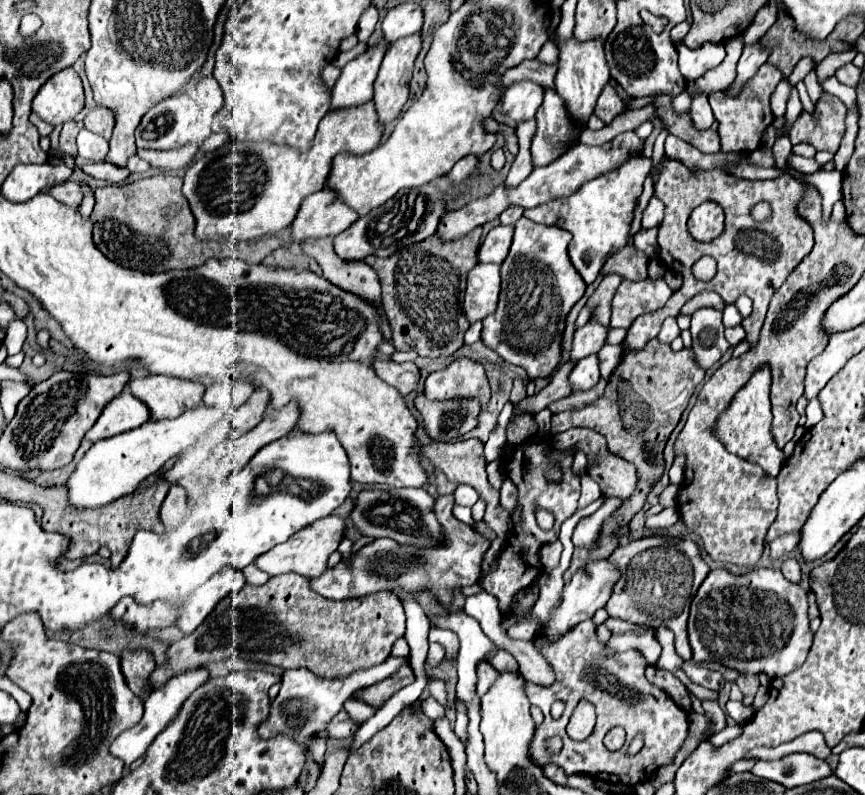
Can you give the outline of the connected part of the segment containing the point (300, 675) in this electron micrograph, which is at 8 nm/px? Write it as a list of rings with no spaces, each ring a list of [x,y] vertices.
[[[389,656],[383,664],[367,668],[367,670],[355,670],[349,676],[339,676],[333,680],[325,680],[315,676],[313,672],[305,670],[305,668],[297,668],[291,672],[283,672],[283,682],[281,682],[281,690],[277,694],[277,698],[271,702],[271,710],[269,716],[261,722],[259,726],[259,736],[263,740],[269,740],[277,734],[287,734],[295,740],[299,740],[299,744],[307,746],[307,758],[311,756],[309,750],[309,740],[315,736],[325,736],[327,738],[327,724],[331,722],[331,718],[343,708],[343,702],[347,698],[353,696],[355,690],[367,688],[375,682],[381,682],[385,678],[389,678],[391,674],[395,674],[395,670],[403,664],[403,660],[395,660],[393,656]]]

